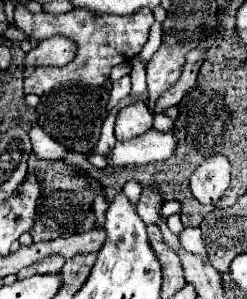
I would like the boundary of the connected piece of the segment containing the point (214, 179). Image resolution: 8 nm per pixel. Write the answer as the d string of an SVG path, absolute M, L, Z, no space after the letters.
M213 155L205 159L191 175L191 191L201 203L217 203L229 187L231 165L225 155Z

